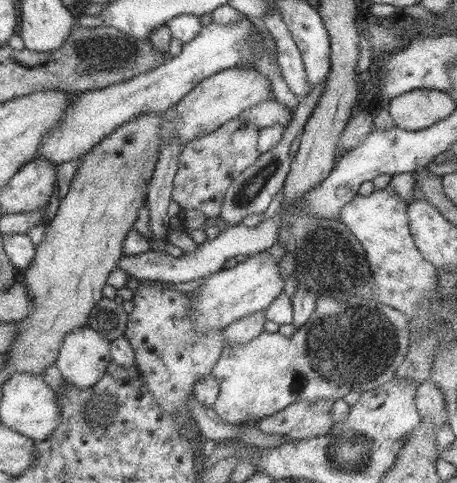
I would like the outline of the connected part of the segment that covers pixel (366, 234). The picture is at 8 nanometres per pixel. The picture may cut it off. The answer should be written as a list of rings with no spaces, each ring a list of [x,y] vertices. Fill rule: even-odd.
[[[389,185],[367,196],[358,193],[341,209],[339,218],[341,223],[344,223],[350,229],[350,232],[357,238],[359,244],[363,246],[365,254],[367,254],[367,262],[371,265],[371,274],[373,274],[375,285],[377,285],[375,300],[378,303],[393,307],[393,309],[411,317],[417,312],[417,306],[424,299],[433,298],[433,294],[437,290],[438,270],[419,254],[409,227],[407,203],[393,186]]]

